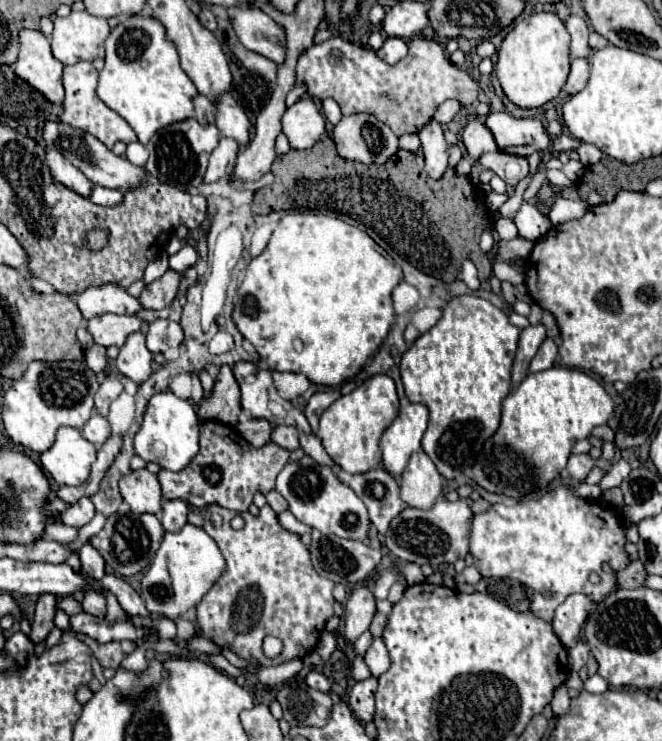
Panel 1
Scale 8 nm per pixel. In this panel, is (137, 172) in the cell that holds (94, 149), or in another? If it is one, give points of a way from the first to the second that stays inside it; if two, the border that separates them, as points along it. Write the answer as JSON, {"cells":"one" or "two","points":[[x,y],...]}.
{"cells":"one","points":[[115,163]]}

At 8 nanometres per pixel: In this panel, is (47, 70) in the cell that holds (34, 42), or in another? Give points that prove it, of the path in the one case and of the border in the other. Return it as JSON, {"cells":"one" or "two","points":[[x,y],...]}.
{"cells":"one","points":[[47,62]]}

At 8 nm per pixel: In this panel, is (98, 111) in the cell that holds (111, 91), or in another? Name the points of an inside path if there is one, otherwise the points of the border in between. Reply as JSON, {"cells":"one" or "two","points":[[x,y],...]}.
{"cells":"two","points":[[99,72],[96,90],[99,99],[129,123],[137,134],[138,140]]}

